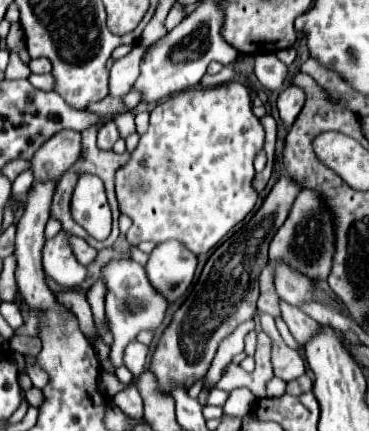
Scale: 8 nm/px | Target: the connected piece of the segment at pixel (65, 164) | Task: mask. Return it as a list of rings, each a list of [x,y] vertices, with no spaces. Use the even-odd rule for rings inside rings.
[[[60,131],[48,139],[32,157],[34,179],[40,183],[58,181],[80,159],[80,141],[78,131]]]

